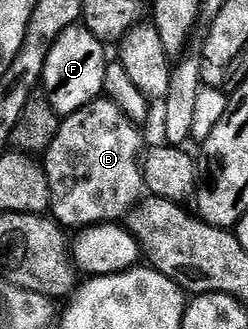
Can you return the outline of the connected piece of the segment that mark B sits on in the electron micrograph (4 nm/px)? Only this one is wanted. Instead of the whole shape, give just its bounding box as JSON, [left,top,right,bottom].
[44,98,147,229]

